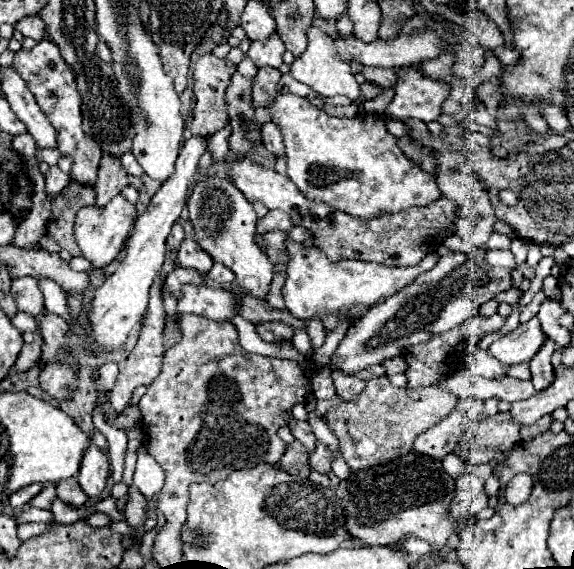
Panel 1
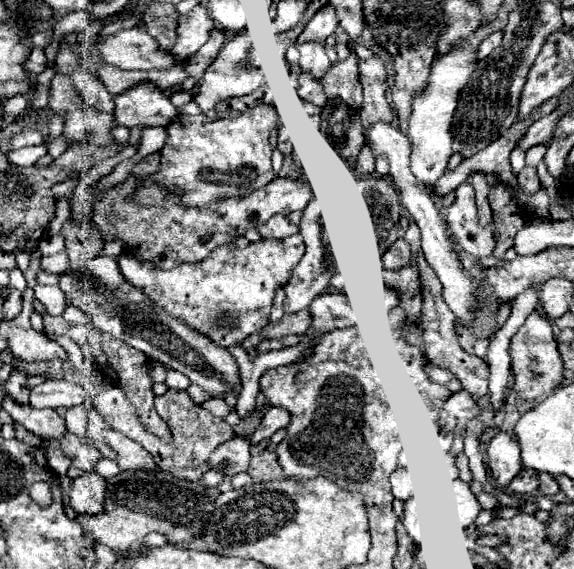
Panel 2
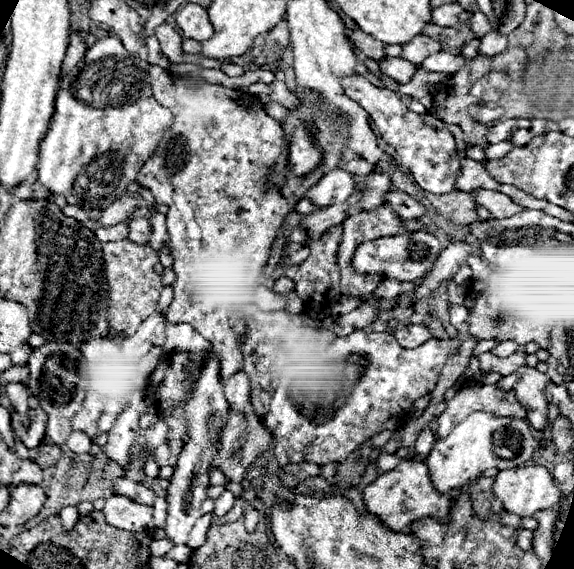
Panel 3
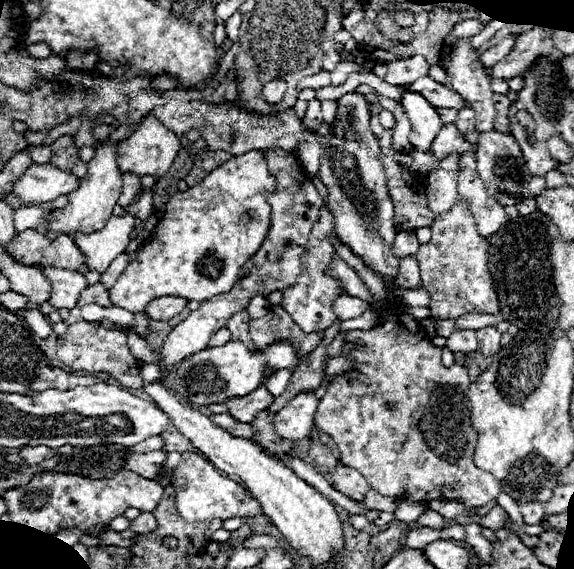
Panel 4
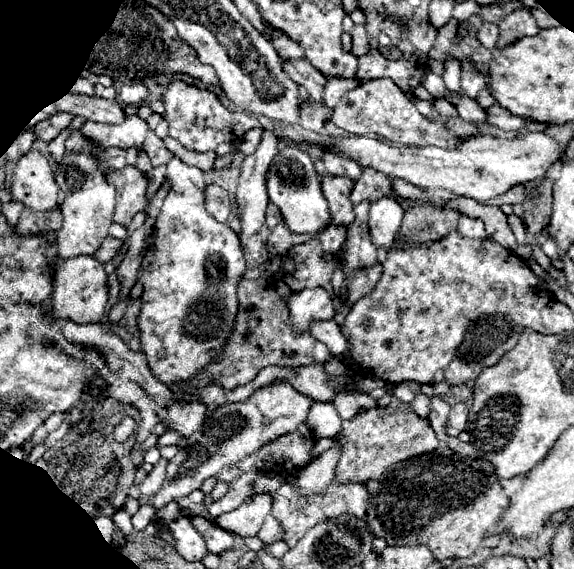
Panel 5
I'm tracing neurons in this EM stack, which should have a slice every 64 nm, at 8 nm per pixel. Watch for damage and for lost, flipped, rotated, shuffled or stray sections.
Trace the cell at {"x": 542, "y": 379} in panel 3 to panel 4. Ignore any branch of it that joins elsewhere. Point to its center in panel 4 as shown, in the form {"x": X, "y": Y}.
{"x": 69, "y": 284}

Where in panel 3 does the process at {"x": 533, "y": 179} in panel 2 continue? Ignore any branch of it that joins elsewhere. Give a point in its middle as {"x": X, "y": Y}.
{"x": 501, "y": 131}

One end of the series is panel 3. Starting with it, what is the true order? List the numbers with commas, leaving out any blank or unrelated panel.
3, 5, 4, 1, 2

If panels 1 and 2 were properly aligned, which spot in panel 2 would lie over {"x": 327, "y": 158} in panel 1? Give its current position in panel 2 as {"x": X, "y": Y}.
{"x": 236, "y": 162}

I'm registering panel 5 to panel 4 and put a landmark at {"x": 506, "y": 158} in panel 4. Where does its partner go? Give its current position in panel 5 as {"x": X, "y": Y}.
{"x": 324, "y": 557}

